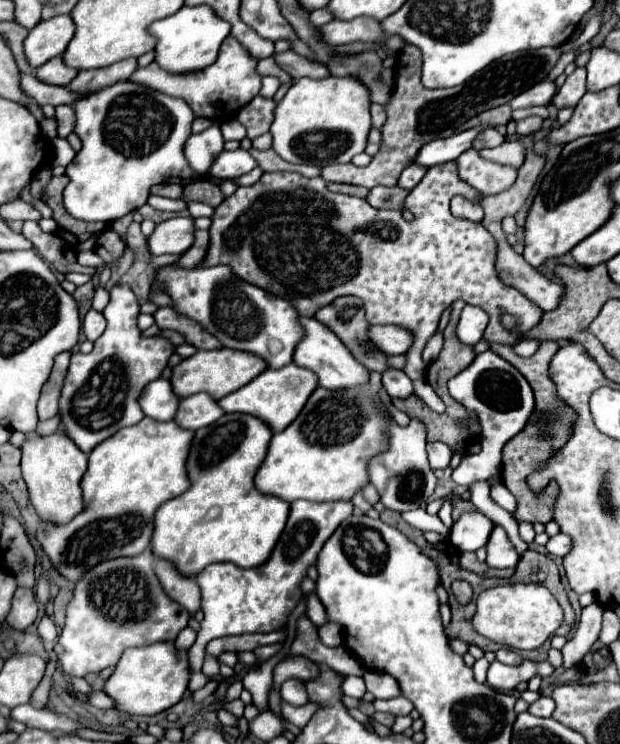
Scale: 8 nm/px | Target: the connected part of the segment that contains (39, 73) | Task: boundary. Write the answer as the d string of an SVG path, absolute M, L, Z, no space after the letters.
M56 56L52 60L48 60L44 66L36 68L36 78L44 84L54 84L54 86L66 86L76 74L78 70L68 70L68 66L64 66L62 58Z

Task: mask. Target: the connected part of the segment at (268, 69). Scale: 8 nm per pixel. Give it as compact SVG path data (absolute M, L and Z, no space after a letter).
M272 58L260 60L257 64L256 70L261 76L278 76L282 84L289 82L292 79L289 74L284 74L284 70L280 70L280 68L276 66L276 62L272 62Z

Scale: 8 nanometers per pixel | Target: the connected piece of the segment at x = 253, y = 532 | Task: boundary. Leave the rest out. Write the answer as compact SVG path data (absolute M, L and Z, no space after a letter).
M224 414L224 416L222 416L220 420L216 420L214 424L196 430L194 440L192 440L192 444L190 444L188 460L186 460L186 472L188 472L190 488L188 488L184 494L180 494L178 498L172 498L172 500L164 502L164 504L156 510L156 514L154 514L154 532L152 532L150 548L152 548L152 554L154 554L156 558L166 558L166 560L174 562L174 566L176 566L176 568L180 570L180 574L184 574L184 576L194 576L196 572L204 570L208 564L214 564L214 562L232 562L232 564L236 564L236 566L240 566L240 568L256 568L256 566L262 566L262 564L268 562L268 558L270 558L270 554L272 554L272 550L274 550L274 546L276 546L276 542L278 542L278 538L280 538L280 534L282 534L282 530L284 530L284 526L286 526L286 518L288 518L288 510L290 510L290 506L288 506L286 502L282 502L280 498L274 498L274 496L264 496L264 494L260 494L260 492L256 490L256 486L254 486L254 474L256 474L258 466L262 464L262 460L264 460L264 456L266 456L266 448L268 448L270 438L272 438L272 430L270 430L262 420L258 420L258 418L250 416L250 414Z

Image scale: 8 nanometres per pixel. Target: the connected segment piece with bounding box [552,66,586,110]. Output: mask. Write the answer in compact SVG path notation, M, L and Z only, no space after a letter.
M582 66L582 68L576 68L576 70L566 78L566 82L564 82L562 88L560 88L560 92L554 96L552 106L554 106L556 110L574 108L574 106L580 102L580 98L582 98L584 92L586 92L586 68Z

